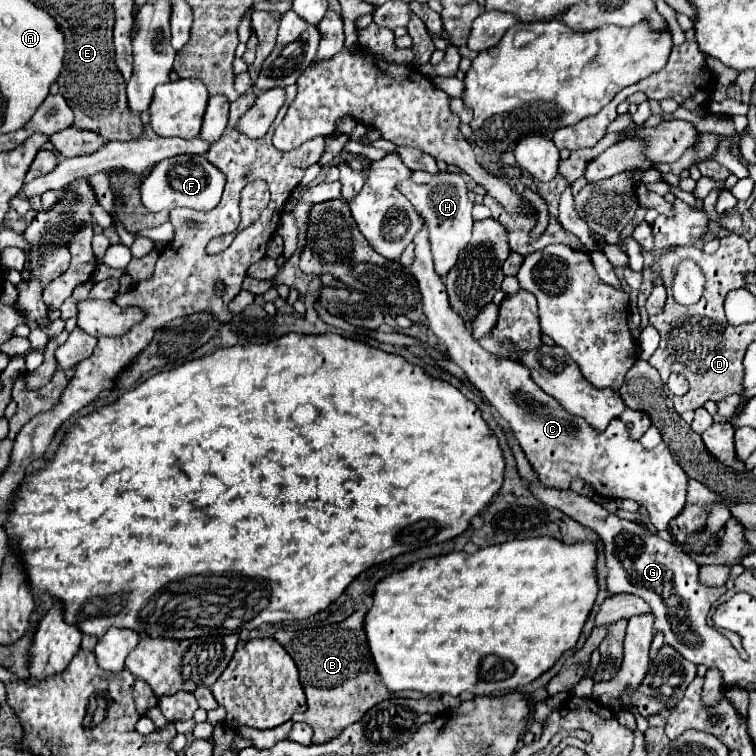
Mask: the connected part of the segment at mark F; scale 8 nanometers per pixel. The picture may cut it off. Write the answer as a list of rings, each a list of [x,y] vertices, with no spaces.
[[[177,155],[159,161],[141,183],[141,201],[147,211],[171,211],[173,207],[191,207],[197,211],[213,209],[223,193],[225,175],[217,171],[203,155]]]

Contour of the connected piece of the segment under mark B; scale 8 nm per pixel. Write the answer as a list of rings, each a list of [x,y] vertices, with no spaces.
[[[359,609],[349,615],[345,621],[303,629],[303,631],[277,631],[273,637],[285,647],[285,651],[295,659],[299,669],[301,685],[307,695],[307,711],[299,713],[299,721],[305,721],[313,727],[313,743],[325,743],[341,735],[345,727],[359,721],[373,705],[391,699],[391,697],[425,697],[419,691],[401,691],[393,693],[379,683],[375,675],[375,665],[371,663],[371,653],[367,651],[367,641],[363,635],[363,615],[367,609]]]

